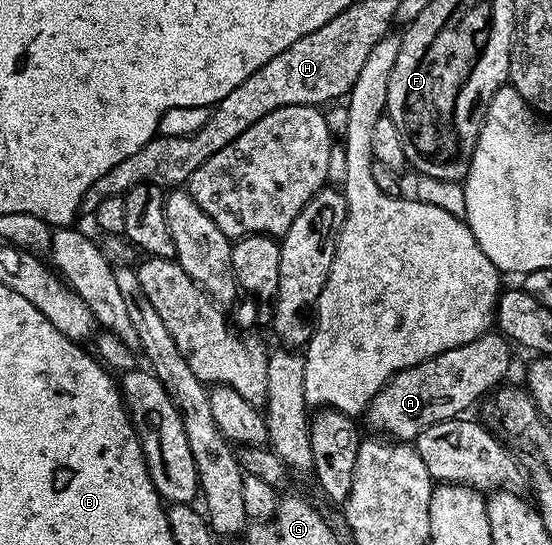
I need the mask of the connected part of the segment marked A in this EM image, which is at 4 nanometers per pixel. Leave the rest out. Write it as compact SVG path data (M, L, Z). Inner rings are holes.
M487 333L468 345L445 350L428 361L395 371L366 408L364 419L378 430L375 432L385 433L391 440L414 441L426 427L461 416L487 390L488 393L499 386L510 367L511 350L505 336Z

